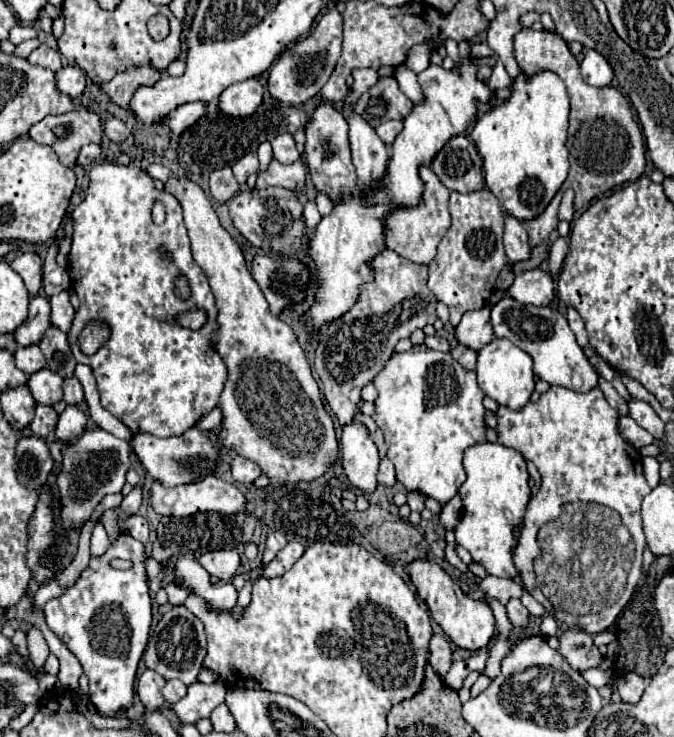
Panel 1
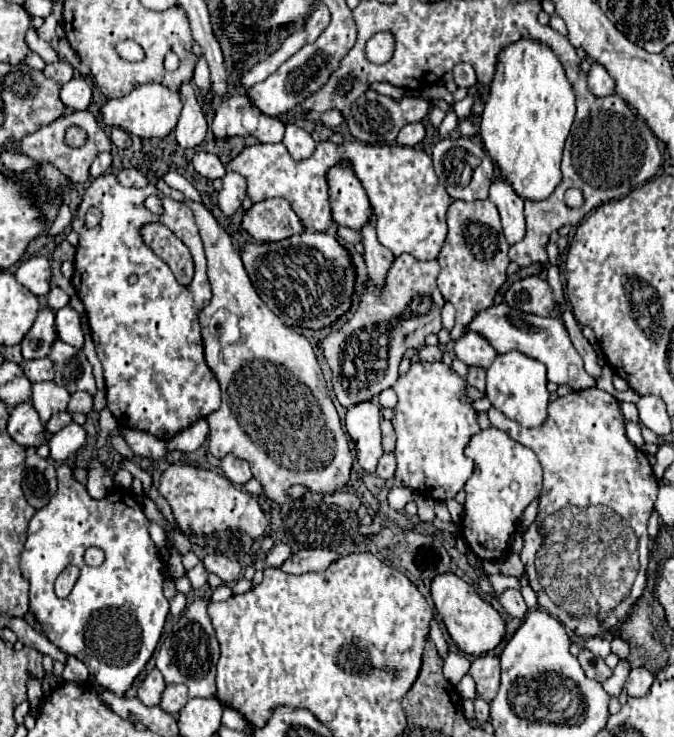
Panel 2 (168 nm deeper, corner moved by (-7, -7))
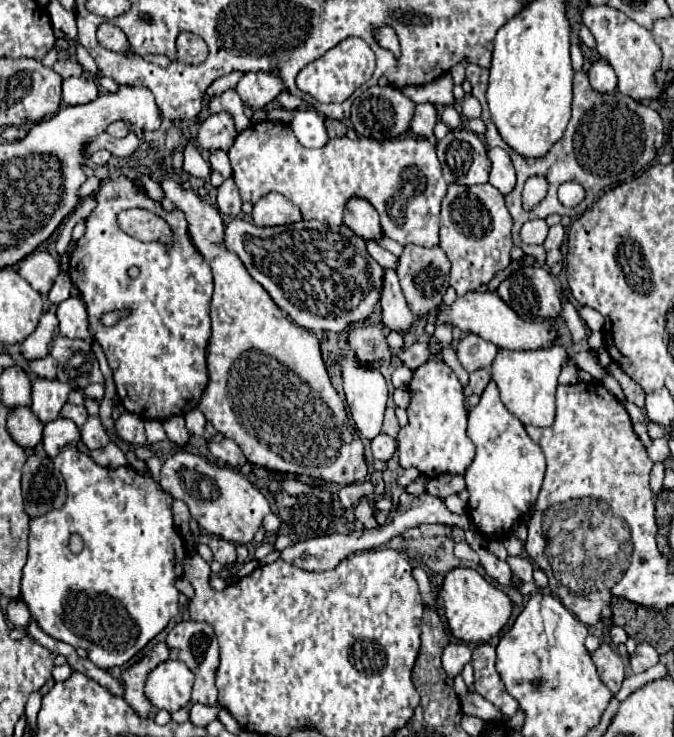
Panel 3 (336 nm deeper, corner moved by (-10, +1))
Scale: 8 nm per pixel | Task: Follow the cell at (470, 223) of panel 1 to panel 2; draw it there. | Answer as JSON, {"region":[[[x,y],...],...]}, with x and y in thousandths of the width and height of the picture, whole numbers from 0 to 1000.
{"region":[[[674,271],[668,277],[665,323],[650,347],[650,391],[659,407],[677,418],[677,442],[668,450],[671,461],[680,461],[691,450],[694,440],[706,431],[706,423],[715,423],[733,412],[736,396],[751,383],[751,364],[757,358],[754,336],[757,334],[748,323],[736,277],[727,271]]]}

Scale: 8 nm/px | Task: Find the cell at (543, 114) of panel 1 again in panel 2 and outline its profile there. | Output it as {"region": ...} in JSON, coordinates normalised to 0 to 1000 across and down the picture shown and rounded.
{"region":[[[772,54],[766,60],[757,60],[748,71],[742,71],[739,79],[742,84],[736,90],[733,111],[727,114],[727,133],[718,144],[709,182],[715,187],[718,204],[748,236],[748,244],[774,271],[810,271],[831,252],[834,244],[834,204],[855,155],[849,117],[840,109],[837,92],[825,73],[795,54]]]}

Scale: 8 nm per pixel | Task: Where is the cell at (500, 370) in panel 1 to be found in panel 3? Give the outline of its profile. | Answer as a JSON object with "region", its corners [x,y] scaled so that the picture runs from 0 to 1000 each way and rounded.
{"region":[[[832,467],[797,475],[740,475],[728,494],[728,510],[743,529],[746,551],[779,578],[818,578],[823,570],[823,526],[826,513],[841,491],[841,475]]]}

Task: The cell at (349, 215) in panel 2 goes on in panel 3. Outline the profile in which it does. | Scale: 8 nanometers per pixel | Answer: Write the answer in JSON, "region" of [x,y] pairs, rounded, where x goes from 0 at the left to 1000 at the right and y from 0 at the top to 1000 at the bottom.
{"region":[[[536,269],[518,271],[512,282],[512,304],[539,326],[562,326],[568,320],[562,290],[545,271]]]}

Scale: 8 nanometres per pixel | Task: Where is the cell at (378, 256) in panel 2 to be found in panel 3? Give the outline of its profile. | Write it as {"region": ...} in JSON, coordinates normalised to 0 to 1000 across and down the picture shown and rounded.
{"region":[[[571,366],[568,374],[568,402],[565,402],[568,440],[592,453],[604,453],[616,437],[613,423],[604,418],[604,407],[595,396],[586,366]]]}

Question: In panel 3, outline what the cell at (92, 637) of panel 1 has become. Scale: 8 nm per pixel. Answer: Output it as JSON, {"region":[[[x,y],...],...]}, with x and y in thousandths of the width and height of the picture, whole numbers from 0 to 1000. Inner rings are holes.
{"region":[[[96,608],[82,624],[79,624],[82,635],[88,635],[88,640],[96,649],[99,657],[99,681],[91,692],[76,692],[67,700],[58,700],[52,706],[46,706],[46,722],[43,722],[43,757],[40,765],[34,771],[34,790],[31,790],[31,811],[37,814],[37,820],[46,828],[46,836],[52,839],[52,844],[58,847],[58,852],[91,868],[99,871],[111,879],[129,879],[132,885],[132,896],[147,904],[147,906],[168,906],[168,904],[182,904],[185,898],[191,898],[224,866],[230,866],[248,847],[254,839],[263,836],[266,830],[266,801],[260,798],[260,787],[272,779],[272,754],[277,754],[277,744],[274,744],[274,733],[266,725],[266,719],[257,711],[257,692],[254,692],[254,681],[257,673],[251,668],[245,668],[239,662],[236,654],[227,651],[224,640],[203,640],[197,632],[177,632],[177,635],[156,635],[147,632],[135,624],[132,616],[117,613],[114,608]],[[105,725],[117,725],[123,730],[123,746],[117,752],[108,752],[102,746],[102,727]]]}

